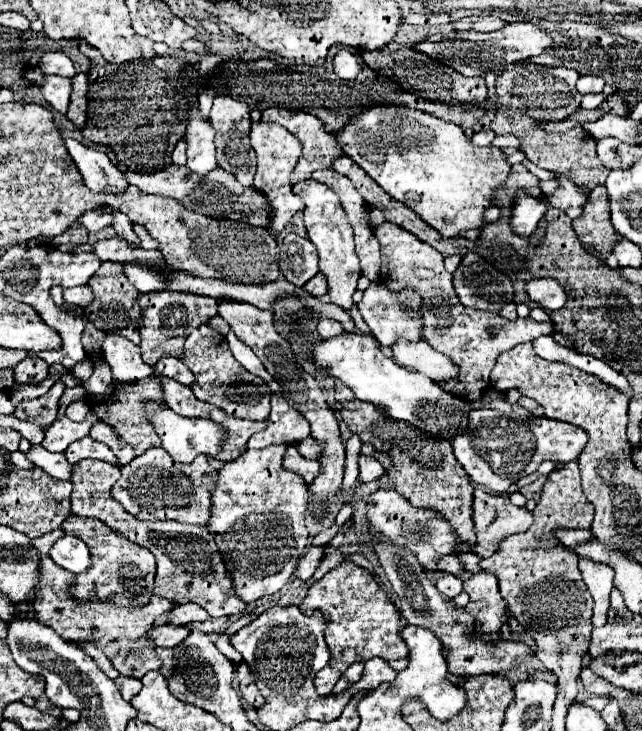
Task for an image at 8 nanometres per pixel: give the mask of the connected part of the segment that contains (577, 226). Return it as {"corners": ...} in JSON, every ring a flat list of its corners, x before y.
{"corners":[[597,186,591,194,587,204,583,206,583,214,573,220,573,230,579,236,583,246,595,248,601,258,607,258,613,248,613,240,621,236,615,232,609,214,609,198,605,186]]}

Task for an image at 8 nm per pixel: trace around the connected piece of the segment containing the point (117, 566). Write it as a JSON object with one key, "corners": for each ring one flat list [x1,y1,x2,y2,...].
{"corners":[[71,514,63,524,61,530,69,536,77,536,89,546,91,552,91,566,83,572,77,574,75,580,69,586,69,596,77,602,93,602,93,600,111,600,119,608,137,608,145,606,151,602,153,596,153,582,155,582,155,558,151,552,145,552,145,548,137,548,135,544,129,544,129,540,123,540,123,536,117,536,107,524,103,524,97,518,83,518,77,514]]}

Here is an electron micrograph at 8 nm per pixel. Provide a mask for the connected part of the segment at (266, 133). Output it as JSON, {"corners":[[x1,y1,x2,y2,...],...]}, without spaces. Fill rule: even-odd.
{"corners":[[255,122,251,126,249,138,251,138,251,146,257,154,257,174,255,174,253,188,267,198,269,216,271,216,269,230,271,230,271,234,279,234,289,224,289,220,303,208,301,198,297,194,293,194,291,182,289,182,289,174,297,164,297,156,301,154,301,144,297,144,297,140,285,128,271,126,265,122]]}

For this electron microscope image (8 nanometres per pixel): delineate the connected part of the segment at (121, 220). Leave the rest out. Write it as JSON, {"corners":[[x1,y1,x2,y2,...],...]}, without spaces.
{"corners":[[115,212,115,218,113,218,113,224,111,224,111,226,113,226,115,232,117,232,121,238,125,238,129,244,139,246,139,244,137,244,137,236,135,236,135,232,133,232,133,224,131,224,131,220,129,220,125,214]]}

